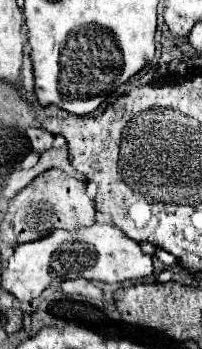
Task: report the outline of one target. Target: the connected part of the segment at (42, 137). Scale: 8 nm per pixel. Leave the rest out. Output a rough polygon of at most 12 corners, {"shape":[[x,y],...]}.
{"shape":[[28,129],[32,149],[42,153],[52,147],[54,135],[44,129]]}

